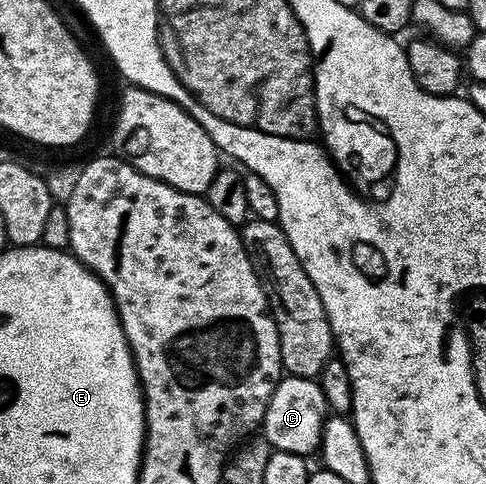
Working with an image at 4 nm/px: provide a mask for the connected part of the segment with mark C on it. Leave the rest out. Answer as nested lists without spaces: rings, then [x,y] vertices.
[[[285,374],[276,384],[266,405],[262,435],[275,450],[312,457],[319,452],[325,418],[326,404],[319,382],[316,379]]]

